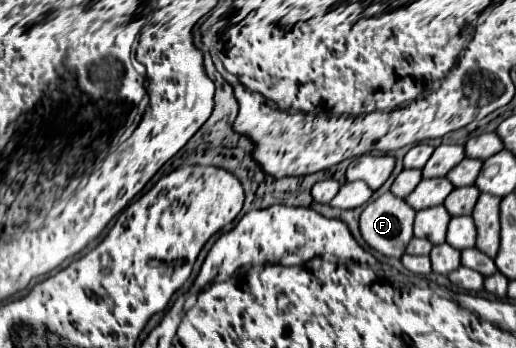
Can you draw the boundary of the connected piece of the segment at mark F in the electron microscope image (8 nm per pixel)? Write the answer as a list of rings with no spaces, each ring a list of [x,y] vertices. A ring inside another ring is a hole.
[[[390,192],[382,194],[380,198],[368,202],[368,206],[364,208],[364,212],[360,214],[360,234],[364,238],[364,242],[374,248],[376,252],[388,256],[388,258],[402,258],[404,248],[408,246],[408,242],[412,240],[412,224],[414,224],[414,210],[396,196],[390,196]]]

